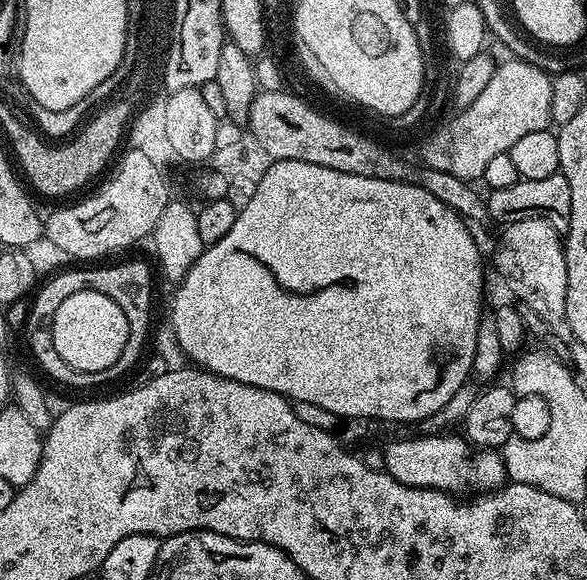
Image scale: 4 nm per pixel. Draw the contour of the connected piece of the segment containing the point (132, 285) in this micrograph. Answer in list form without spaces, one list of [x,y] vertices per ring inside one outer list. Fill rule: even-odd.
[[[121,261],[118,265],[105,265],[109,263],[97,263],[94,269],[69,269],[66,273],[57,273],[45,286],[42,284],[36,290],[35,301],[41,305],[55,307],[63,303],[63,299],[71,299],[81,289],[99,291],[107,295],[127,315],[127,327],[129,328],[129,338],[127,347],[123,355],[118,359],[117,364],[105,369],[99,374],[100,380],[117,381],[137,360],[142,360],[141,348],[145,345],[145,336],[149,333],[149,312],[153,309],[153,273],[149,270],[149,265],[145,261]],[[41,289],[41,290],[40,290]]]

